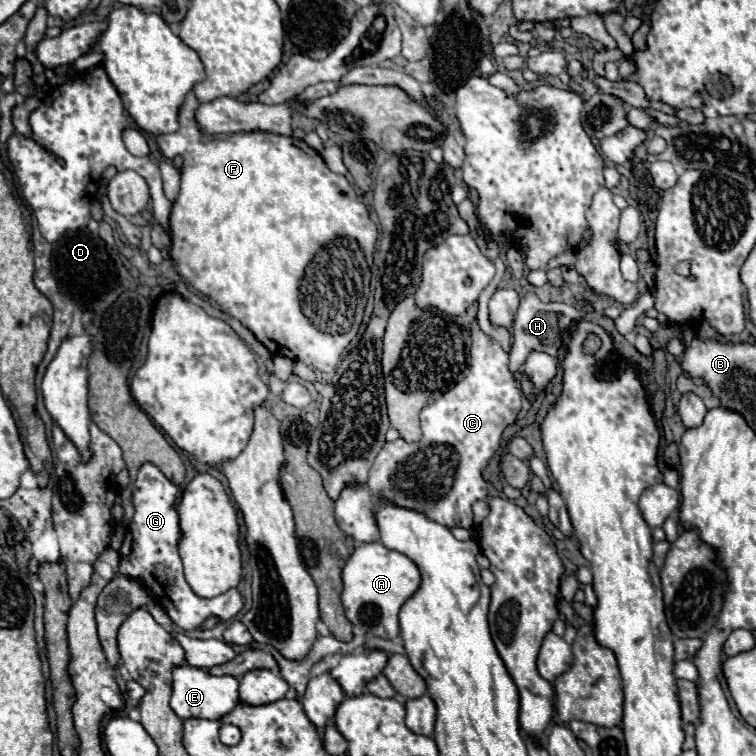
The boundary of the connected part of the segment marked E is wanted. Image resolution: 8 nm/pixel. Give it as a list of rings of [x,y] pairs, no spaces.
[[[180,666],[174,670],[174,682],[172,682],[172,710],[182,718],[206,718],[206,720],[220,720],[228,712],[234,710],[238,704],[238,680],[234,676],[210,676],[202,668],[192,666]]]

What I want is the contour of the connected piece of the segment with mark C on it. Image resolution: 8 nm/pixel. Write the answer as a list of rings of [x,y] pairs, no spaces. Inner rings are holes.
[[[472,324],[470,332],[470,374],[442,398],[422,408],[420,442],[386,442],[368,474],[368,486],[376,498],[422,512],[446,528],[460,526],[466,530],[474,524],[472,504],[488,498],[482,470],[494,458],[504,428],[516,420],[522,406],[522,390],[508,370],[508,354],[478,324]]]

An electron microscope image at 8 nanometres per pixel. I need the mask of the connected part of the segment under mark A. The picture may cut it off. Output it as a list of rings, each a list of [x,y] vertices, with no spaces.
[[[368,542],[356,546],[342,570],[342,580],[342,604],[346,608],[348,620],[374,636],[396,638],[400,634],[398,612],[402,604],[420,588],[422,578],[418,566],[408,556],[388,550],[380,542]]]

